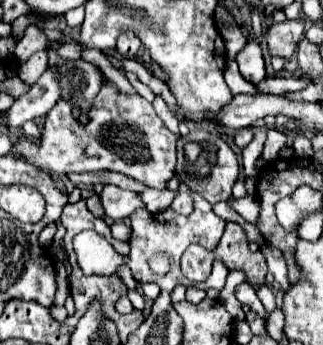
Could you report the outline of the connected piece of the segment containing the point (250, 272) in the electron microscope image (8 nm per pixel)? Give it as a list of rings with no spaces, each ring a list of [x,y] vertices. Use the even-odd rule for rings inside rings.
[[[227,221],[225,233],[217,245],[215,259],[223,261],[229,271],[241,269],[245,273],[245,281],[251,287],[261,287],[265,285],[265,275],[267,275],[267,265],[265,257],[261,251],[251,251],[247,245],[247,233],[239,223]]]

